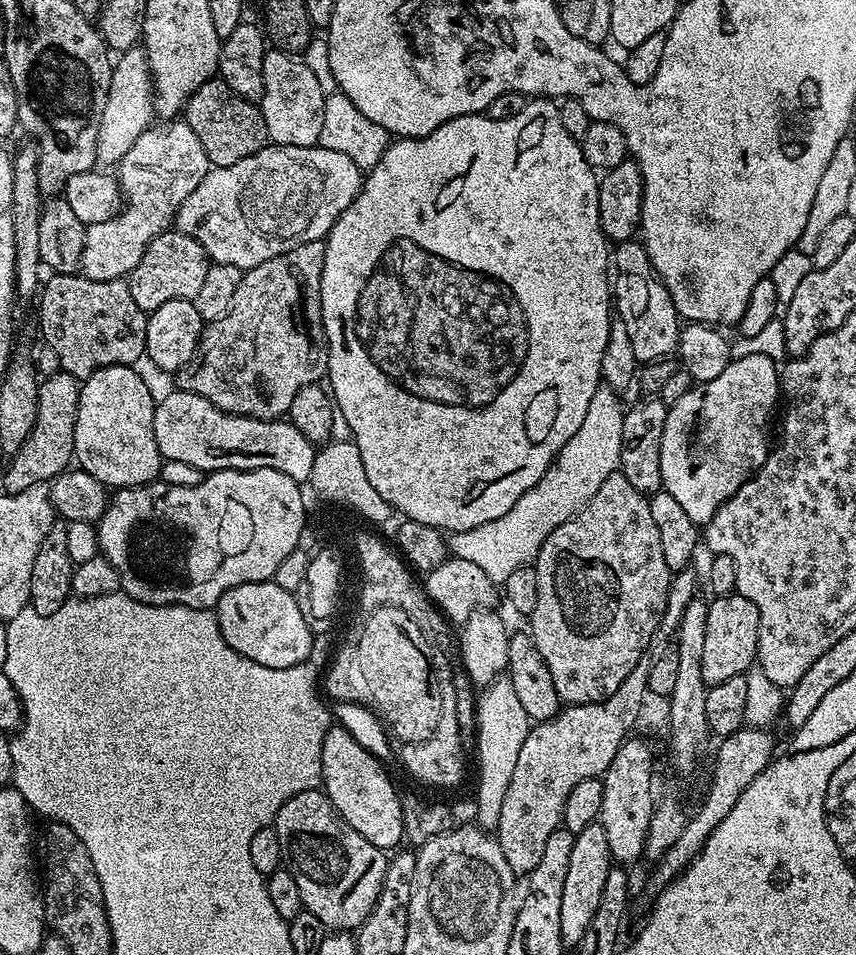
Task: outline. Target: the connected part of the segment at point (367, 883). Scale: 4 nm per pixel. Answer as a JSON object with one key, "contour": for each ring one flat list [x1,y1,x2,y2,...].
{"contour":[[311,788,302,794,294,794,278,810,274,821,278,834,278,842,284,855,283,867,294,874,294,882,298,882,298,890,302,890,302,902,305,909,324,924,325,929,332,932,347,932,359,928,376,905,378,894,382,890,384,875,388,869,389,857,385,849,374,846,374,842,366,842,342,814,330,802,330,798,320,788]]}

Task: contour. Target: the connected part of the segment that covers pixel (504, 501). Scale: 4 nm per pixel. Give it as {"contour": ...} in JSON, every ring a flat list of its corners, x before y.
{"contour":[[532,98,524,105,524,109,514,118,502,118,495,120,487,114,473,114,471,116,459,116,453,120,447,120,438,130,426,134,422,138,396,138,391,141,382,154,382,158,363,177,360,192,346,206,346,210,334,222,324,240,326,246,326,262,322,266,322,322,324,323,324,337,328,343,328,375,327,383,330,385,330,395,338,409,342,420,348,423,350,439,358,446,362,454,363,467,370,480,371,486,382,494,401,517,422,522,426,526,434,526,449,533,465,532,474,526,482,526,482,522,494,522,494,518,502,518,530,486,534,486,546,474,546,470,552,464,554,457,574,438,578,426,582,426,582,418,586,418,586,410,590,406,590,398,594,398,596,389,601,387,602,377,602,354,606,350,606,342,610,338,610,326,614,319,614,297,610,287,610,241,605,236,600,218,598,216,598,190,600,182,597,173,586,162,584,151,580,148,580,140,577,137,566,134,562,122,558,118,556,104,548,98]]}

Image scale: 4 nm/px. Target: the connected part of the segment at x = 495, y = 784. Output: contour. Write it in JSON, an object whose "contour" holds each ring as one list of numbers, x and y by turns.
{"contour":[[497,678,479,693,476,705,476,751,480,756,480,777,476,780,476,819,475,823,485,830,495,829,498,814,502,814,502,801,506,798,506,790,510,787,510,777,514,775,514,766,518,763,518,750,522,750,522,742,526,742,526,734,530,721,526,710,522,710,522,701,514,694,514,686,506,678]]}

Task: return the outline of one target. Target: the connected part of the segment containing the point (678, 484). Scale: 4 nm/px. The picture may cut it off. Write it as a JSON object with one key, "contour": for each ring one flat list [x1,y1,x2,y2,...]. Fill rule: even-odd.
{"contour":[[753,354,748,358,733,360,731,364,726,366,726,370,722,370,722,374,718,374,718,378,710,378,710,382,705,384,697,383,680,400,678,406,669,407,668,430,666,433,666,490,670,494,674,494,675,500,682,506,682,510,686,510,686,515,690,518,690,522,694,522,697,526,708,524,710,518,714,518,718,506,722,506,722,502,730,499,751,478,753,472,757,472,764,465,770,451,770,443,768,444,768,423,771,422,772,415,775,412,777,415,778,405,781,403,781,400,780,372,778,371,777,361,770,359,770,357,764,357,762,354]]}

